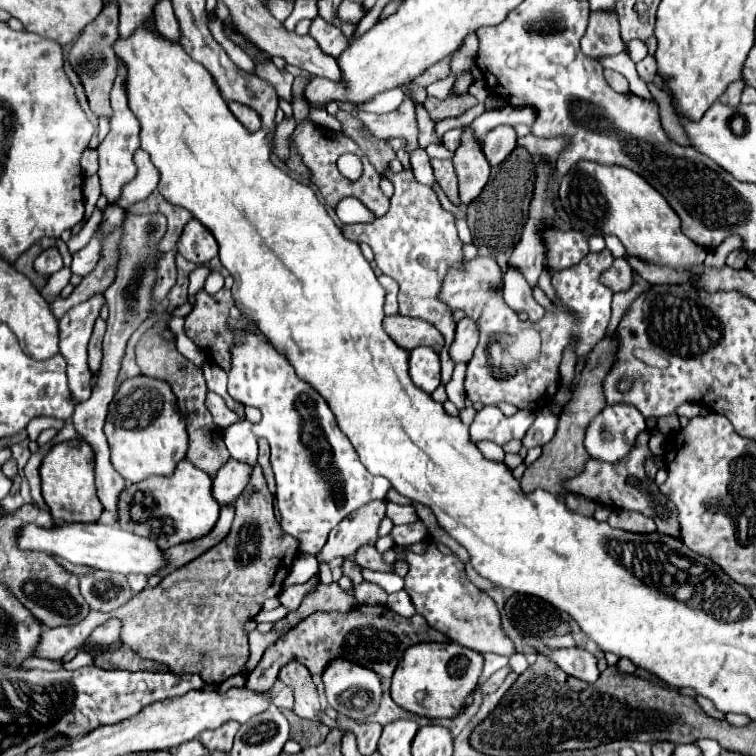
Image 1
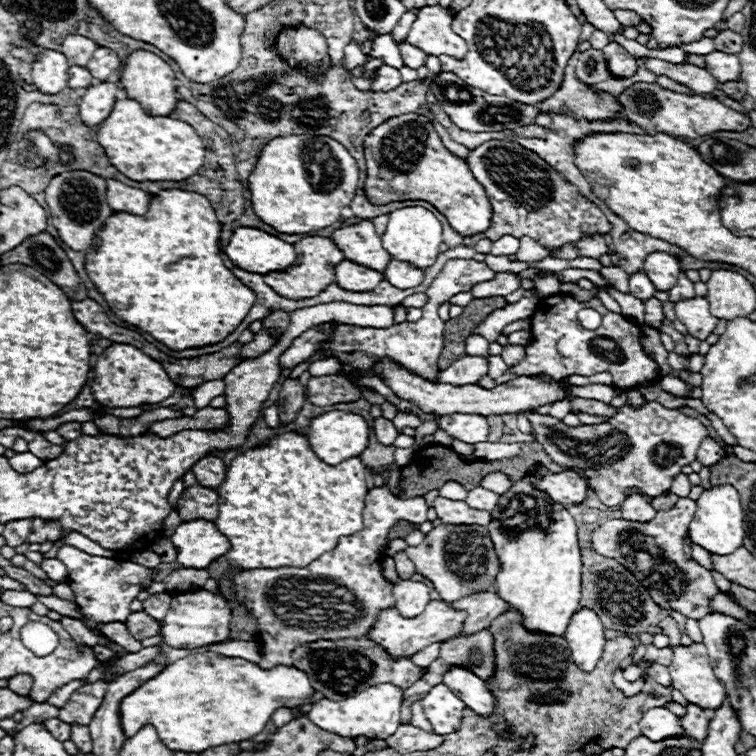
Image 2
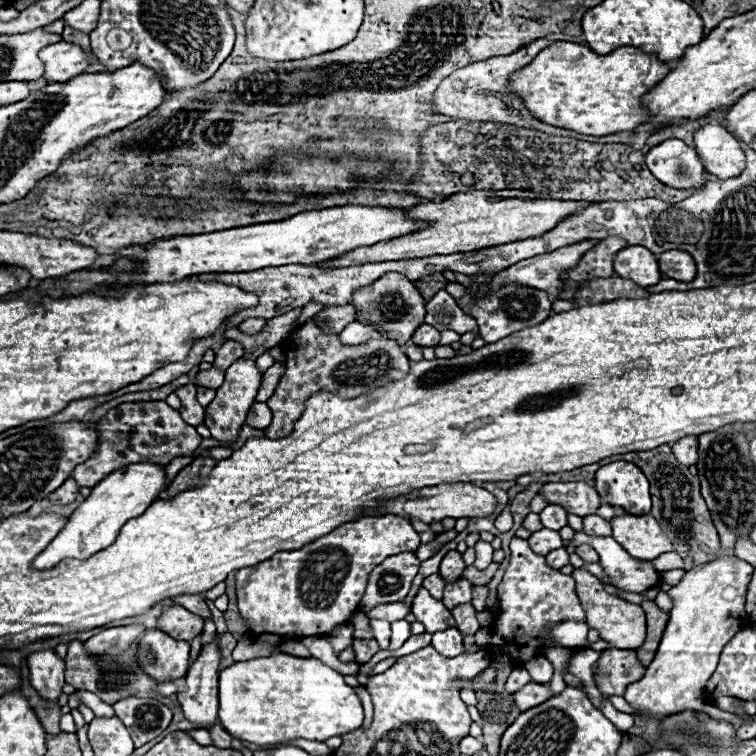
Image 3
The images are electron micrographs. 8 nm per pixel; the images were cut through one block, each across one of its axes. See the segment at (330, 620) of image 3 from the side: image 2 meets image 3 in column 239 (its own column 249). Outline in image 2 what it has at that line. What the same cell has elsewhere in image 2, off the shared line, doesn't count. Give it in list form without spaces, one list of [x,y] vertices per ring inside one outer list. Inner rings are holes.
[[[384,486],[372,488],[366,494],[364,530],[350,538],[342,538],[330,554],[324,554],[306,568],[244,570],[234,576],[238,598],[248,604],[260,626],[262,660],[258,666],[262,668],[270,660],[276,662],[276,658],[288,656],[288,650],[292,652],[294,646],[310,644],[318,638],[338,640],[366,636],[378,612],[394,606],[392,584],[382,576],[380,548],[386,544],[388,532],[398,520],[422,524],[426,522],[427,511],[422,496],[398,500]],[[280,634],[284,634],[284,646]]]

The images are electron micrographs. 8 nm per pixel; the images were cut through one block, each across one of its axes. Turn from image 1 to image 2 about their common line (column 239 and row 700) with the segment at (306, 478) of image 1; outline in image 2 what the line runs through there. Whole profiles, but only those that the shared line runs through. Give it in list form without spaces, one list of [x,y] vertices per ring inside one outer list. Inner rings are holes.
[[[382,684],[382,686],[374,686],[372,690],[364,690],[364,694],[356,694],[352,698],[346,698],[342,702],[322,698],[310,708],[310,712],[306,716],[322,730],[334,732],[338,736],[356,738],[362,734],[362,736],[384,740],[390,734],[394,734],[398,728],[400,704],[402,704],[402,690],[396,686],[390,686],[390,684]]]

